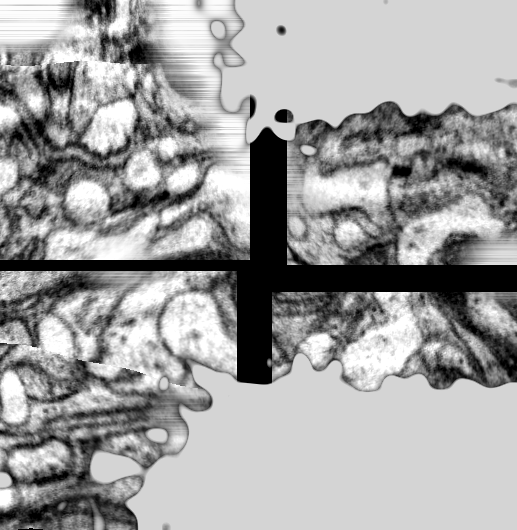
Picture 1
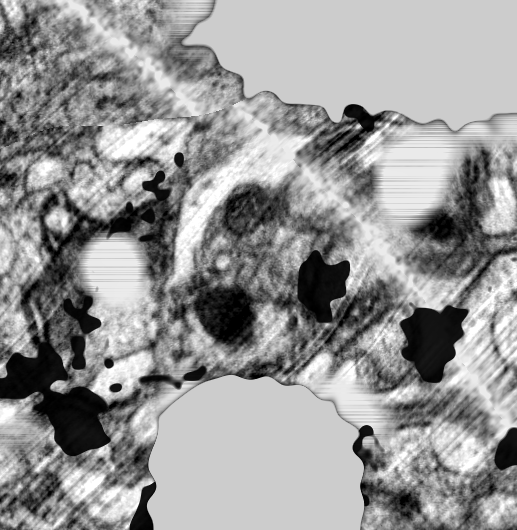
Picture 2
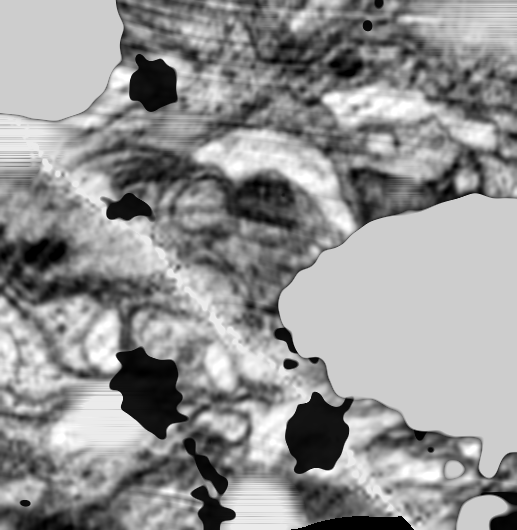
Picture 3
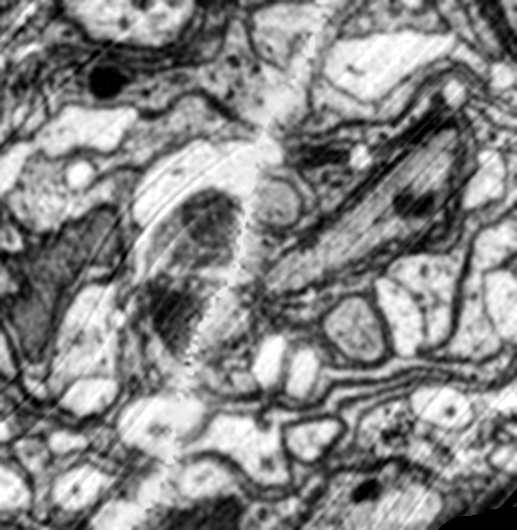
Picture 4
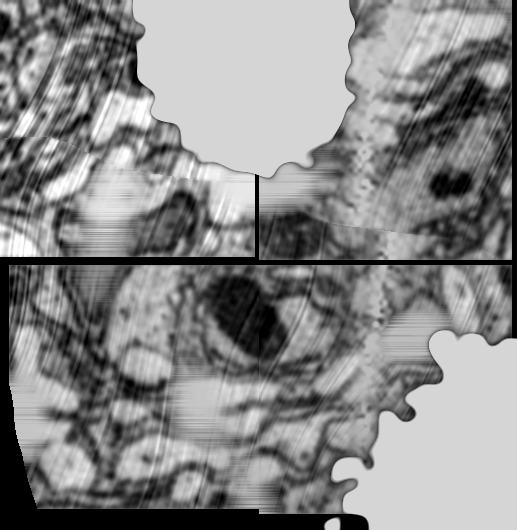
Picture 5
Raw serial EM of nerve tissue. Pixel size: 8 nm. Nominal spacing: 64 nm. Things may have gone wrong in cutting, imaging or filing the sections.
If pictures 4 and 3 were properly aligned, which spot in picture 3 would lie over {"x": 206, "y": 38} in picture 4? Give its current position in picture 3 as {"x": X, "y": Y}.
{"x": 263, "y": 38}

